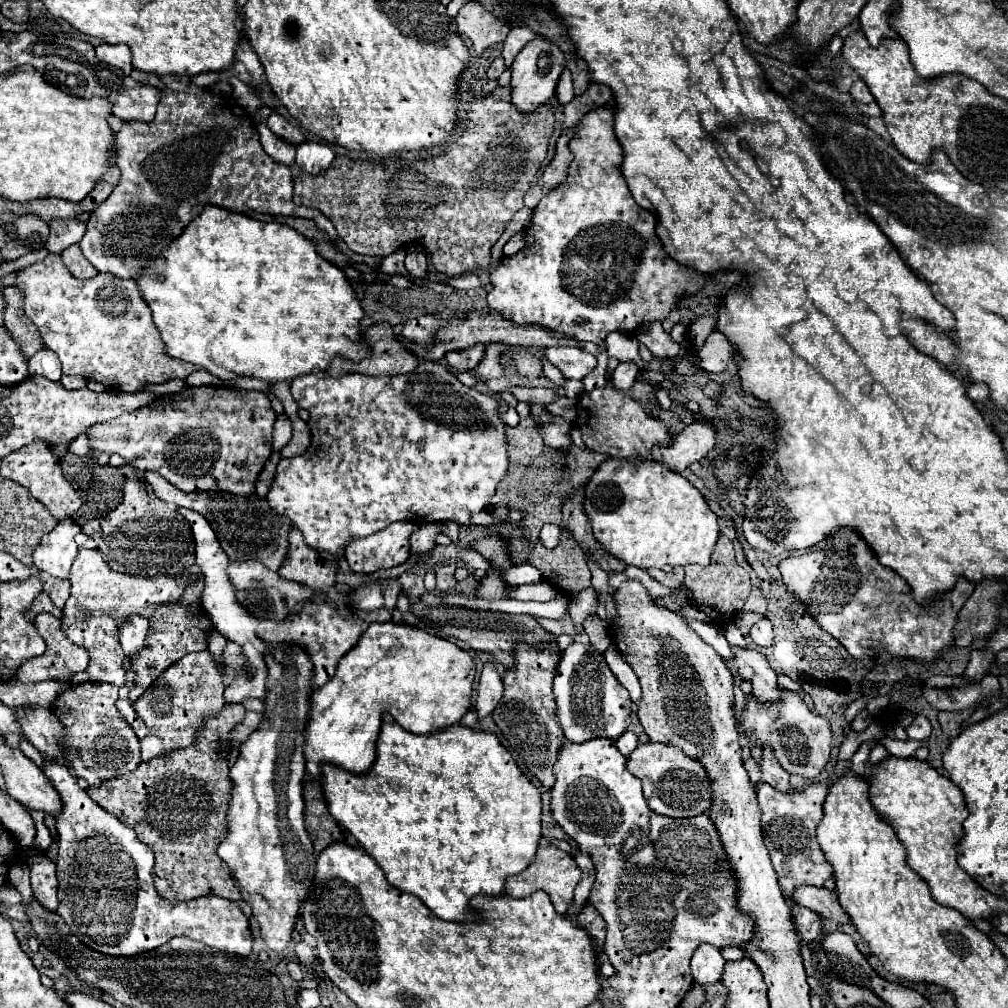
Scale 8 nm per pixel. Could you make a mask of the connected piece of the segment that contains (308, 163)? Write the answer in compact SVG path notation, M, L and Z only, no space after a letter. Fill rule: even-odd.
M304 141L296 147L296 165L304 173L322 173L330 167L334 161L334 151L330 145L316 143L316 141Z

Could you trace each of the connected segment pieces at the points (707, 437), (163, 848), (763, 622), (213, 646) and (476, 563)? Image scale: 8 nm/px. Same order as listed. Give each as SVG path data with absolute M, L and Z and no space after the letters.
M692 423L678 435L672 435L668 445L656 445L652 459L668 465L672 471L684 471L688 465L706 457L716 445L716 431L706 423Z
M226 705L218 715L212 715L210 721L200 729L194 745L176 749L168 755L154 757L150 761L142 761L128 775L110 779L100 787L90 787L88 795L106 811L116 815L126 827L134 829L142 843L150 845L156 855L156 871L154 871L154 887L158 895L166 901L190 901L204 895L218 895L230 901L240 901L240 891L230 875L228 865L216 855L218 845L224 841L228 833L226 809L230 807L230 767L226 765L226 755L232 749L230 731L242 723L244 705Z
M760 619L752 629L750 637L758 647L770 647L772 645L772 625L768 619Z
M213 627L209 629L208 634L208 649L210 649L210 653L214 655L214 661L220 665L220 653L222 653L222 649L224 649L224 637L218 633Z
M460 549L458 551L458 561L464 563L468 569L482 569L482 571L492 569L492 565L480 553L470 551L470 549Z

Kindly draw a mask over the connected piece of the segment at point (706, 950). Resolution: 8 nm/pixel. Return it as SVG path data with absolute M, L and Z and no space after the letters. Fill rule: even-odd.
M698 945L698 949L692 955L692 977L698 985L716 983L720 981L722 969L724 969L724 957L720 955L720 949L714 945Z

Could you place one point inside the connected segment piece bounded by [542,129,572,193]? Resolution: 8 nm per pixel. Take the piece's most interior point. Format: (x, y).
(555, 173)

